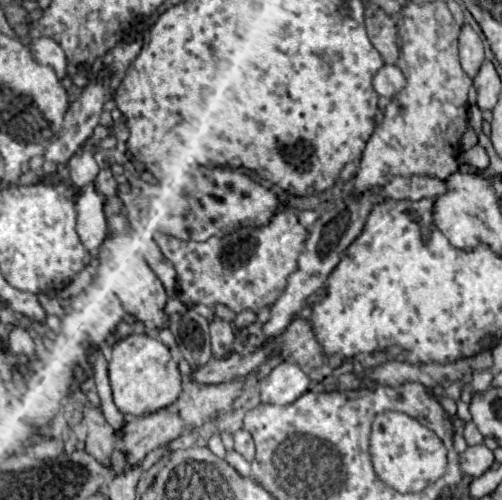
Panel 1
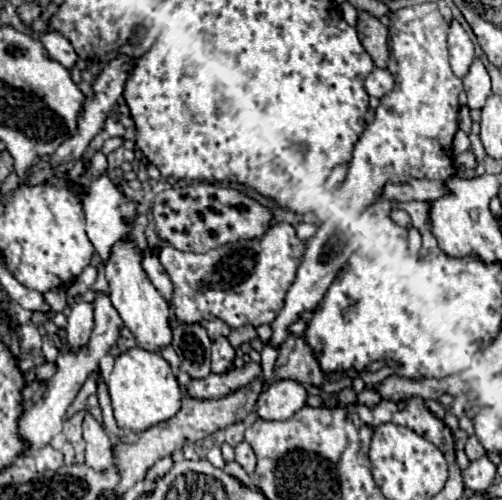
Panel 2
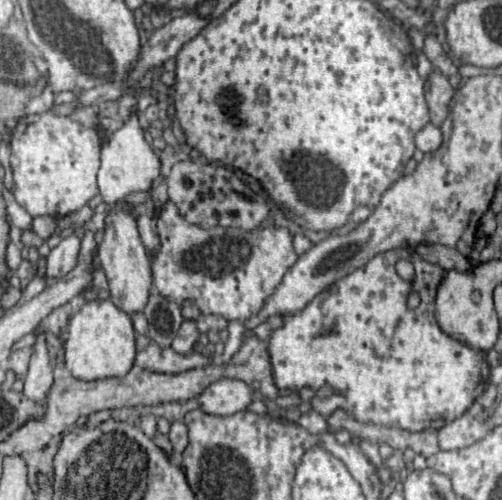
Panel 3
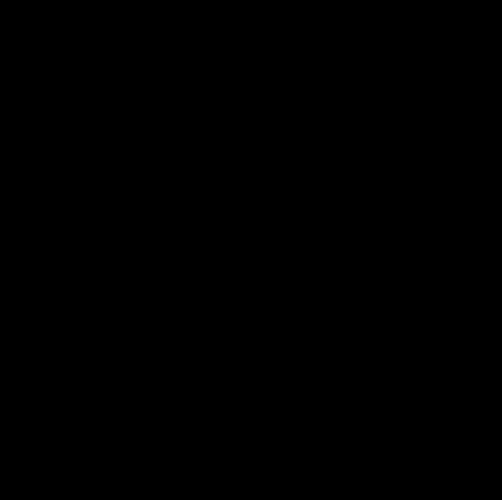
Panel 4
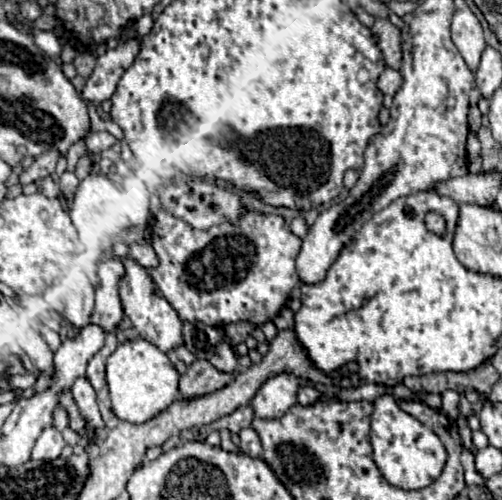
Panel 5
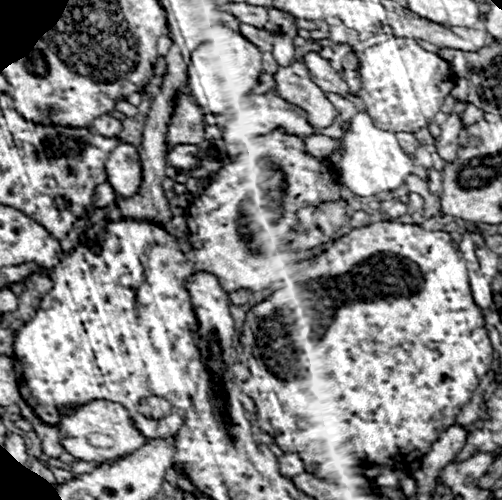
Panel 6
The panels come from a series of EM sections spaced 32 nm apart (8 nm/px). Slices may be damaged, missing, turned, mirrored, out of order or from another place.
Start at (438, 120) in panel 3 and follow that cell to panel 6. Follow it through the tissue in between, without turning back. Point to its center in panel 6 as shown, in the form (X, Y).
(325, 492)

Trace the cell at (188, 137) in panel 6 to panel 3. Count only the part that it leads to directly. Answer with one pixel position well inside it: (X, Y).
(165, 362)

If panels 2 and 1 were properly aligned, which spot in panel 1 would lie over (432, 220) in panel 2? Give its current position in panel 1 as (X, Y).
(442, 217)

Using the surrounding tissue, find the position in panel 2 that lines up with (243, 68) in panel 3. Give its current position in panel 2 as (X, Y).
(192, 84)

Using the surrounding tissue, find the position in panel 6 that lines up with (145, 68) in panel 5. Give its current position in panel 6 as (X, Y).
(457, 288)

